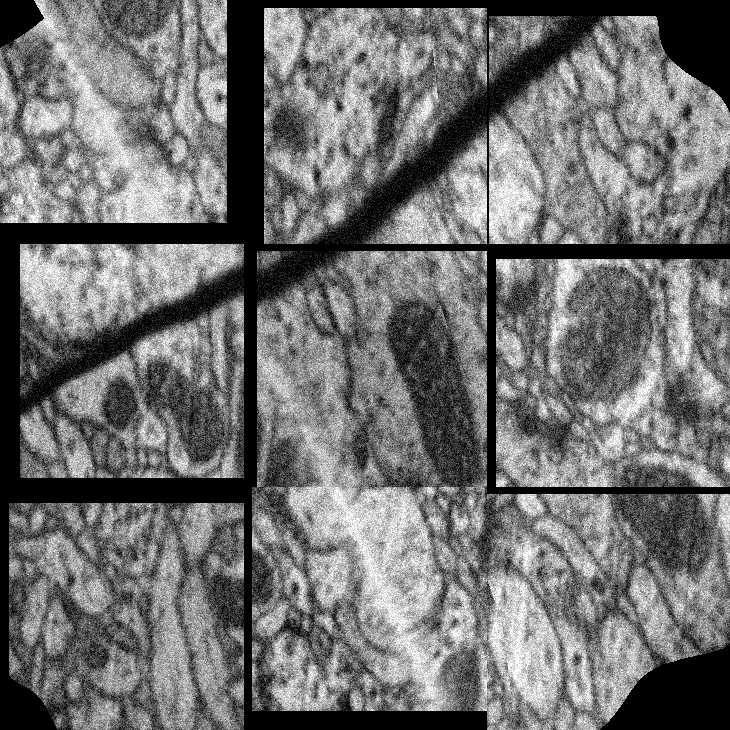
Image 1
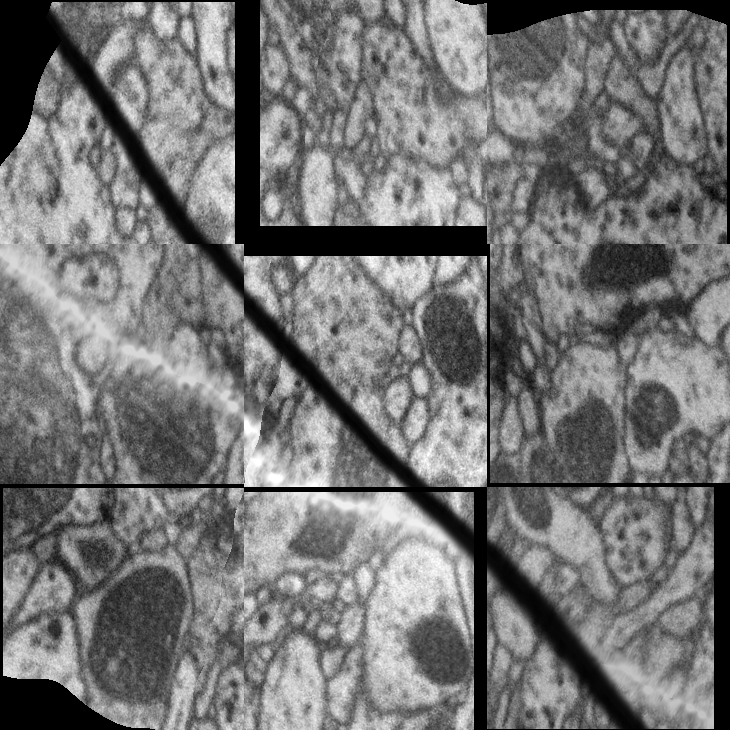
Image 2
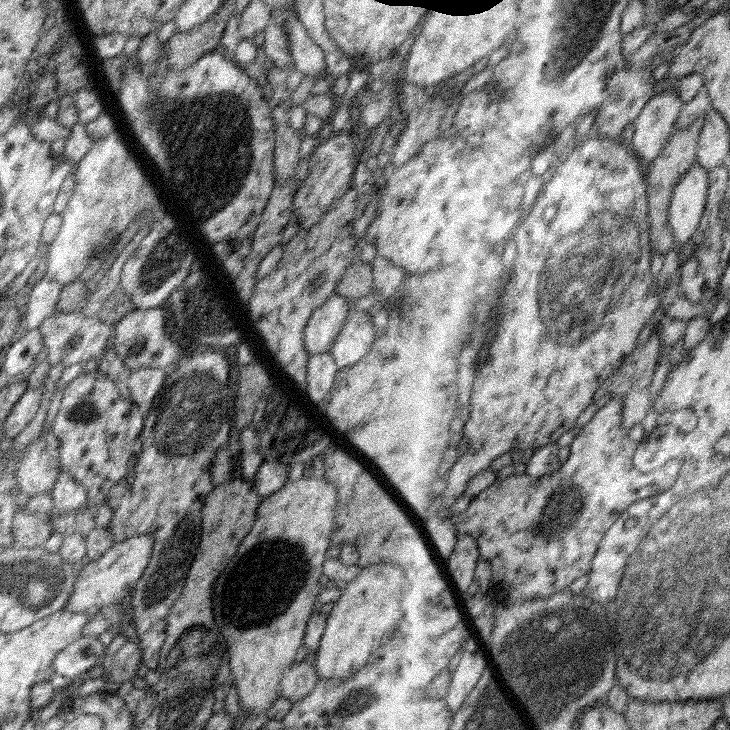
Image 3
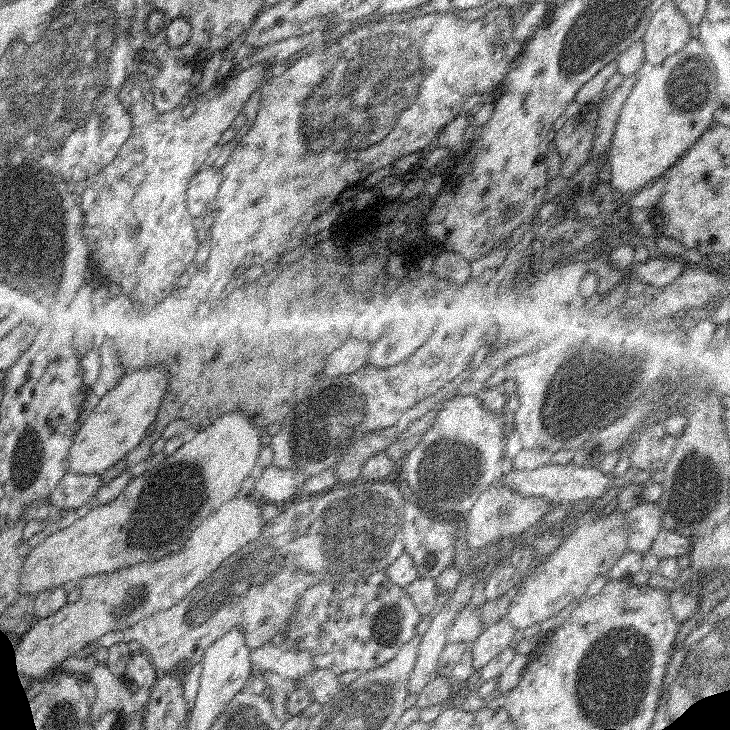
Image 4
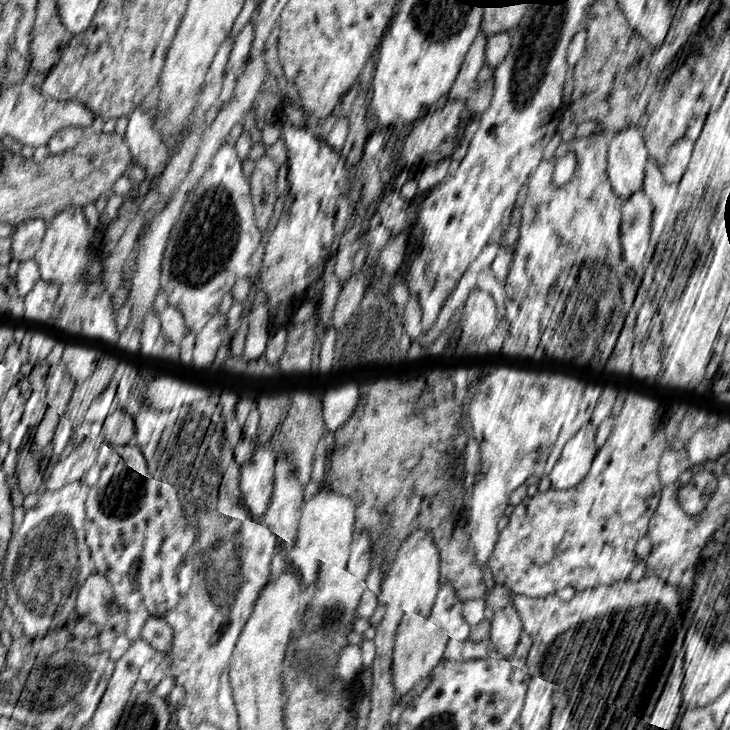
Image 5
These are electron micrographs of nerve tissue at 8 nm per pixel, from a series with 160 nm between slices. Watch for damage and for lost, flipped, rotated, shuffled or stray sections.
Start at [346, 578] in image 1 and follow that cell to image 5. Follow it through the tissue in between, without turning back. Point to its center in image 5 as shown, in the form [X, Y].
[142, 668]

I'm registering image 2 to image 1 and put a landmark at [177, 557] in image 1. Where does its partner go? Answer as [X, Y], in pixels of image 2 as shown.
[597, 559]

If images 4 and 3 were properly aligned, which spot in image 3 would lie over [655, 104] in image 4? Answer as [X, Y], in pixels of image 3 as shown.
[479, 23]

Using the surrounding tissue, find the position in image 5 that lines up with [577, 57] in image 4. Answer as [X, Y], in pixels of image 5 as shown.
[518, 100]

